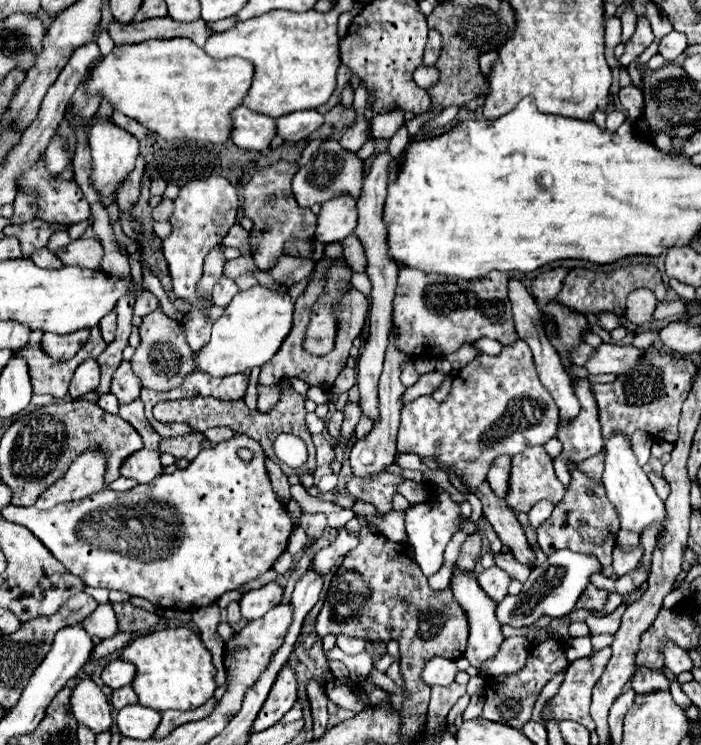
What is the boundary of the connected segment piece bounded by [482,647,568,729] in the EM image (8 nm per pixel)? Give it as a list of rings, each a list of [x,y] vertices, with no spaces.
[[[542,647],[542,649],[532,649],[528,653],[528,661],[526,667],[518,673],[512,675],[500,675],[500,677],[492,677],[486,685],[486,705],[482,711],[482,717],[488,721],[496,721],[496,723],[506,723],[514,729],[522,729],[524,723],[528,723],[530,715],[532,715],[532,707],[542,691],[542,687],[564,667],[568,665],[564,647]]]

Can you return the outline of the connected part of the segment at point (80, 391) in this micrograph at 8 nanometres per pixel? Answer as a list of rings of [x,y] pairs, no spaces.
[[[86,359],[74,373],[70,383],[70,397],[78,399],[86,393],[92,393],[100,383],[100,369],[94,359]]]

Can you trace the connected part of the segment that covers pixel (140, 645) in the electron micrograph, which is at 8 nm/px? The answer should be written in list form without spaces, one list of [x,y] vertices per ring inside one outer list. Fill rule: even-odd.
[[[188,627],[144,633],[124,647],[122,659],[136,665],[132,687],[138,695],[138,703],[150,709],[190,711],[204,705],[216,691],[216,667],[212,655],[204,649],[198,633]]]

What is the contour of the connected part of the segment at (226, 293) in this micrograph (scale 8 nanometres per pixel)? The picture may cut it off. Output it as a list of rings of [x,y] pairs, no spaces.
[[[222,275],[220,283],[214,287],[214,293],[212,293],[212,303],[214,303],[216,307],[226,307],[226,305],[232,301],[232,297],[234,297],[236,293],[238,293],[236,283],[234,283],[230,277]]]

